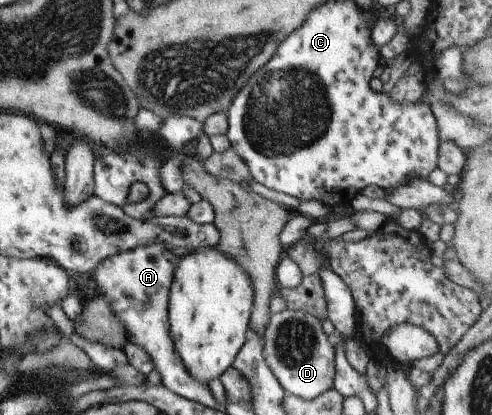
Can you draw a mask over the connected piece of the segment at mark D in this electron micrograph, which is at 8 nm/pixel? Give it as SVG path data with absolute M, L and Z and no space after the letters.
M282 310L270 315L261 336L263 362L287 393L312 399L332 388L334 346L321 329L321 320L301 311Z

